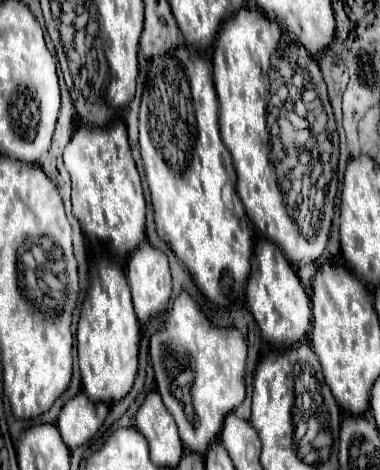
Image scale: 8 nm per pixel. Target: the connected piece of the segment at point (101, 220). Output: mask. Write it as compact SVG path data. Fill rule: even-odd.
M118 121L100 129L78 127L64 149L64 165L72 179L72 213L80 221L84 235L94 243L104 243L120 261L130 257L146 237L146 201L124 123Z

